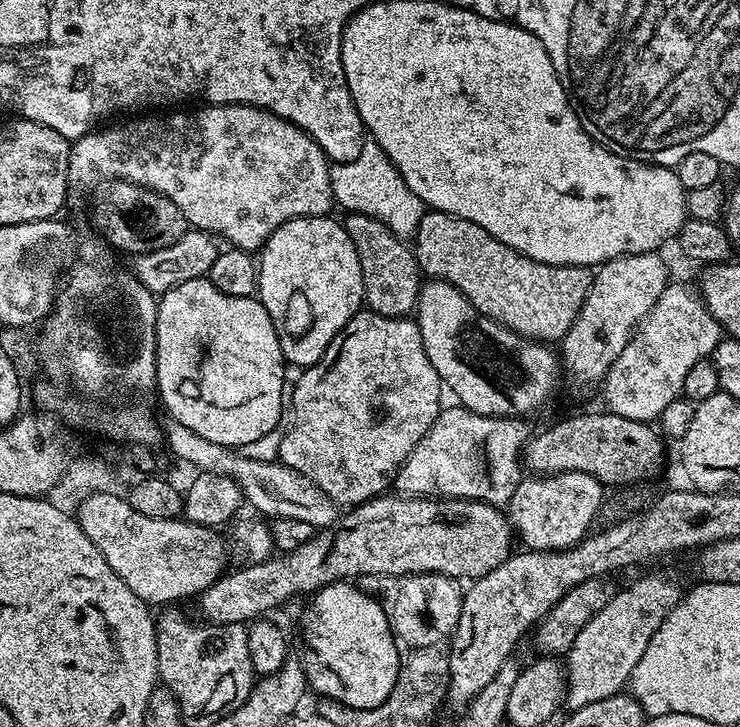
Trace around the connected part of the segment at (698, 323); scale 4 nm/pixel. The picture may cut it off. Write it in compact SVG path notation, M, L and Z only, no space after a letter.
M670 282L626 342L626 350L618 354L604 375L607 411L631 420L655 421L670 402L681 399L686 374L694 364L709 359L721 341L720 324L704 305L699 291Z

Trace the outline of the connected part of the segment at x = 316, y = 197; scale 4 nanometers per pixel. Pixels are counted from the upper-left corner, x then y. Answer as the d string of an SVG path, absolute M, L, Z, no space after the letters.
M209 104L196 106L193 112L172 112L169 116L140 116L137 120L126 121L125 124L111 124L89 130L84 136L71 141L72 153L68 163L68 182L73 189L92 187L95 189L97 186L103 186L113 180L125 180L131 184L149 188L166 198L170 198L170 202L174 202L174 206L178 206L178 210L182 210L182 214L193 229L209 233L221 241L223 241L222 239L228 240L224 242L233 248L241 248L243 252L259 253L260 249L264 247L264 243L270 238L270 234L274 234L274 230L278 230L278 226L303 216L329 215L333 211L331 208L334 208L336 204L336 199L332 193L330 161L318 146L318 142L314 142L310 138L310 134L302 131L297 124L278 118L274 113L265 112L262 108L251 108L249 104Z

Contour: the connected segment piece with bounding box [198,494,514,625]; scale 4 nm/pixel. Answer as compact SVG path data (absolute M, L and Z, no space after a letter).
M381 494L364 504L357 504L343 513L342 519L330 528L319 529L312 540L298 546L293 552L281 555L281 560L269 558L261 564L249 563L248 568L229 571L215 580L198 597L200 612L210 624L242 624L267 617L279 604L291 596L315 594L328 584L338 584L349 578L366 574L410 574L411 572L441 572L460 582L471 582L490 574L513 551L514 533L511 523L497 505L483 504L477 500L441 500L426 496Z

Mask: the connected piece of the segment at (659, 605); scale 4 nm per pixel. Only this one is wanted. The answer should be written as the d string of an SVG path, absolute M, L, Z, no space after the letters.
M642 576L633 582L632 588L621 587L616 596L582 626L566 654L567 707L575 710L602 702L602 698L621 695L632 679L634 666L638 666L638 658L646 654L650 638L654 638L658 626L666 622L670 610L674 610L681 599L682 591L668 576Z

